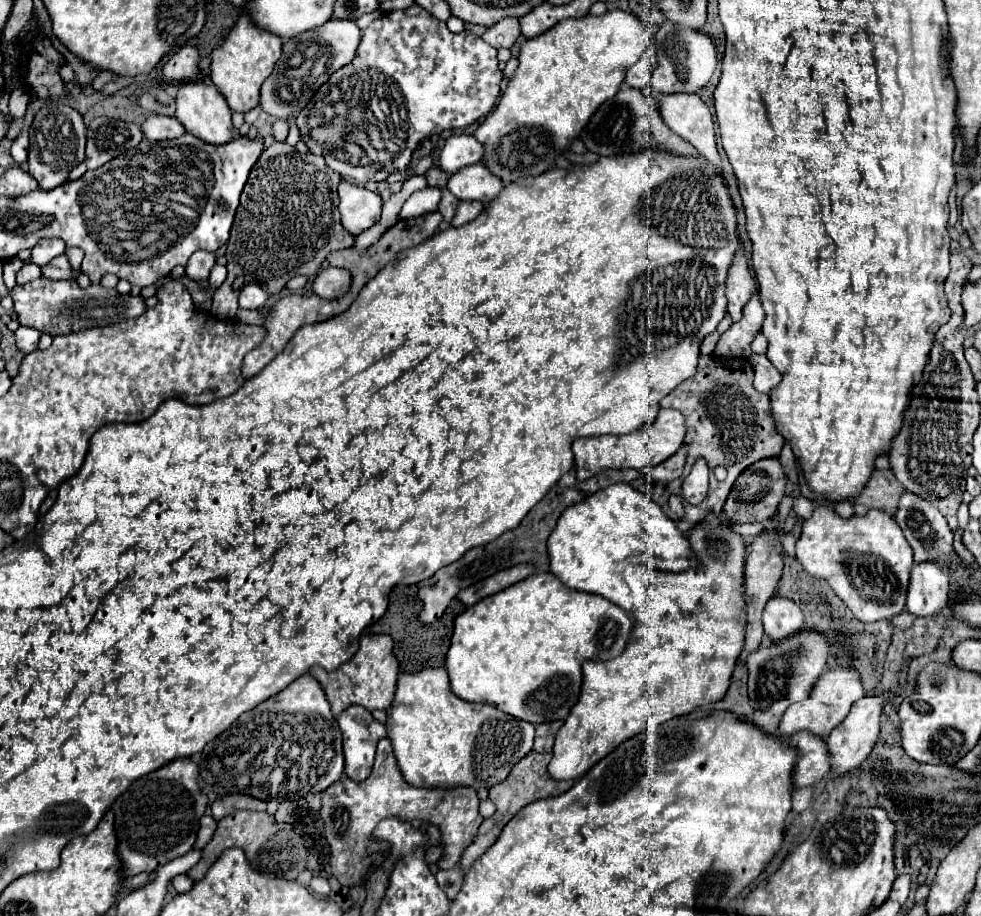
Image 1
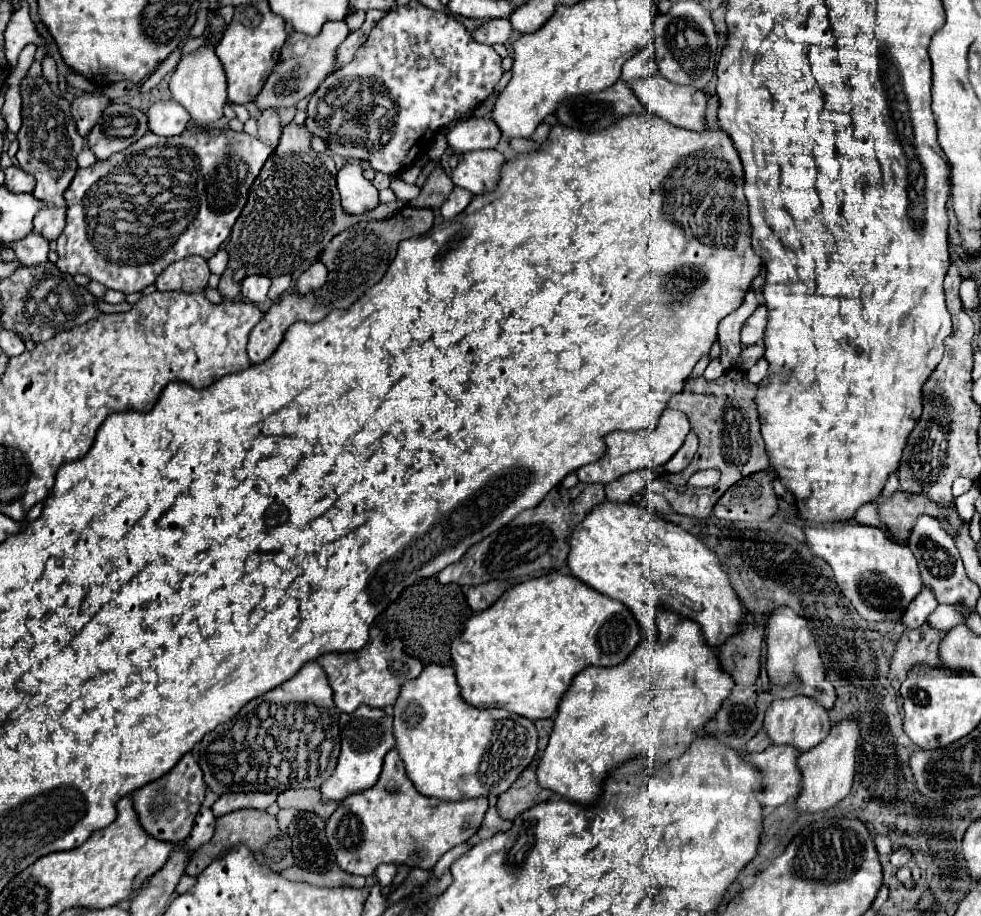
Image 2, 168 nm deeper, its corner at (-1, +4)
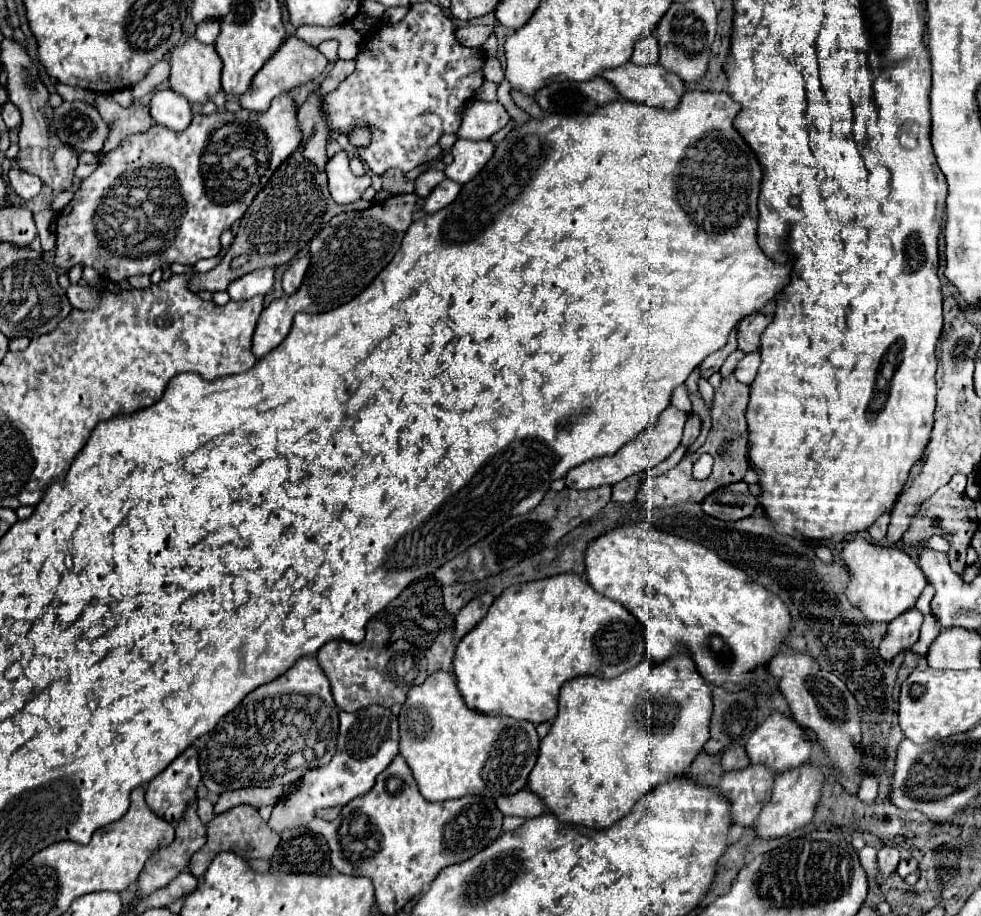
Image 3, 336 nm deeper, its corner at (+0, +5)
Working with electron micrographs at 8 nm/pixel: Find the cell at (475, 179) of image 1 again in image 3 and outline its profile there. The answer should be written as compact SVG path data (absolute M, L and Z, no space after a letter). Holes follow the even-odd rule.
M459 138L451 148L453 162L445 166L447 178L459 184L471 182L483 170L483 166L493 158L493 152L495 152L495 144L489 140L469 142Z

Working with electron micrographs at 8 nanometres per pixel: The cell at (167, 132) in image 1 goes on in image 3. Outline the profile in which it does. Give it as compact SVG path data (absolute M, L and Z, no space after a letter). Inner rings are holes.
M161 90L155 92L151 100L151 118L173 132L181 132L189 126L193 110L189 102L185 102L179 94L173 94L173 90Z

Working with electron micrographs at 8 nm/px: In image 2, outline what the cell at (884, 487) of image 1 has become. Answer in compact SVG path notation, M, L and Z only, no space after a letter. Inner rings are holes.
M894 493L890 499L876 499L876 507L884 523L890 527L890 533L898 539L908 539L910 531L914 529L914 523L918 515L930 515L942 523L944 529L948 529L948 515L938 509L938 505L924 495L910 495L910 493Z

